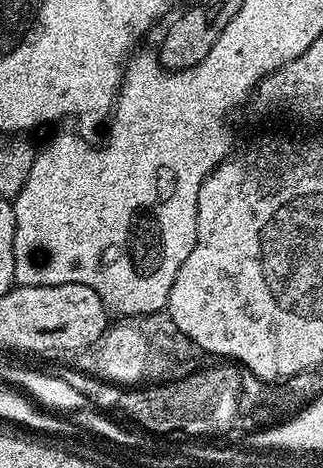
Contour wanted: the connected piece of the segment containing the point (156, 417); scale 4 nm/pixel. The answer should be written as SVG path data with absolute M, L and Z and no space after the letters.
M32 357L26 366L43 375L58 377L69 383L84 395L86 401L100 409L118 409L122 411L135 426L152 433L180 434L189 437L191 434L217 432L228 428L234 415L236 387L238 377L232 369L218 369L216 366L205 366L197 373L190 373L176 381L159 382L141 387L118 386L111 381L102 381L98 377L78 372L67 365L61 365L44 357Z

